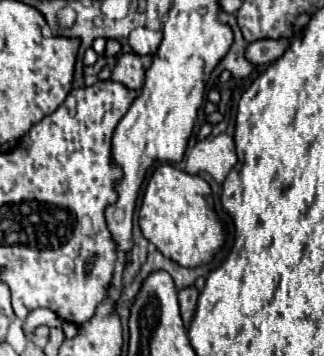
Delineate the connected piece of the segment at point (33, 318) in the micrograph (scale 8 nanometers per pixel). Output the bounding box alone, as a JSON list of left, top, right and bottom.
[25,309,63,331]

